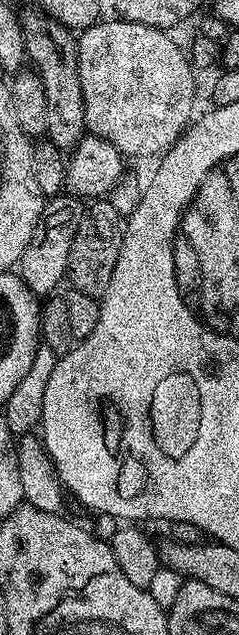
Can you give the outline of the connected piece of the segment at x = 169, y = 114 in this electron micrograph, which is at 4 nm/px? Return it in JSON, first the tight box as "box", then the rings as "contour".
{"box":[78,19,196,159],"contour":[[[101,19],[88,29],[83,30],[78,37],[78,71],[80,72],[82,95],[84,96],[84,124],[91,136],[101,137],[110,143],[114,143],[114,147],[118,147],[118,151],[123,153],[125,158],[153,157],[153,159],[156,159],[168,152],[169,147],[184,134],[185,129],[193,120],[192,108],[196,105],[196,77],[192,74],[192,65],[188,62],[187,55],[176,46],[175,39],[165,30],[146,27],[142,23],[134,23],[133,21],[115,20]]]}

